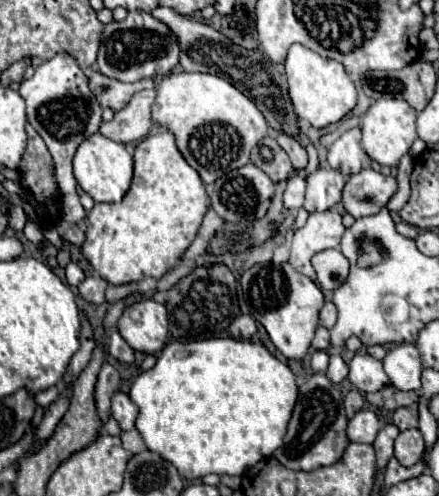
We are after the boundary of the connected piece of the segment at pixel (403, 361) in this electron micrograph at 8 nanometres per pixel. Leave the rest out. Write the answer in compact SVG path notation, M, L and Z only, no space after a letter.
M402 343L388 351L384 357L384 371L392 385L400 391L422 391L422 357L416 345Z

